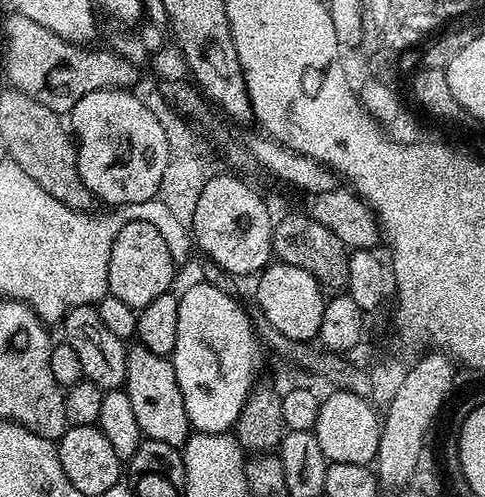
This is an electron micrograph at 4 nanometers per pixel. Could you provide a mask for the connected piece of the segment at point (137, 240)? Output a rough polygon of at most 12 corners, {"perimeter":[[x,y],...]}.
{"perimeter":[[148,222],[123,225],[109,295],[138,310],[170,291],[175,265]]}

